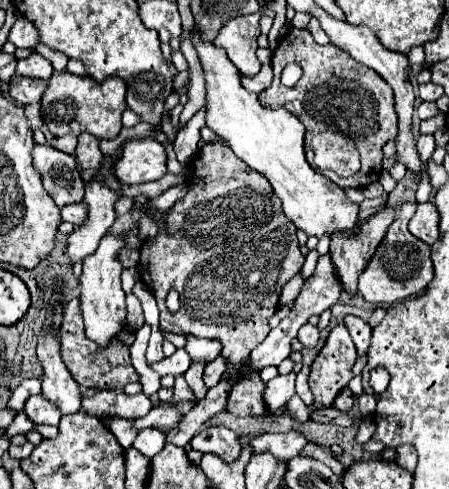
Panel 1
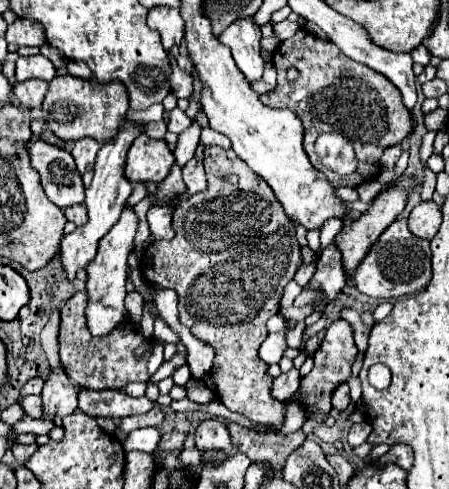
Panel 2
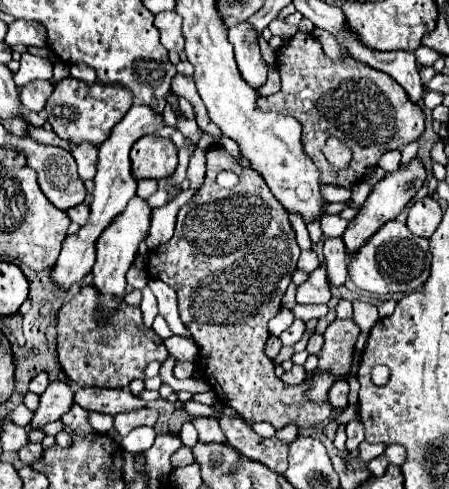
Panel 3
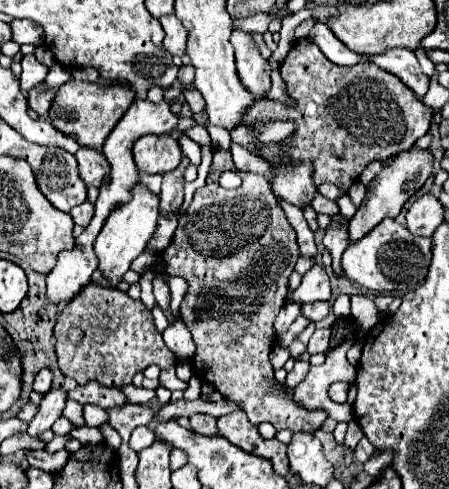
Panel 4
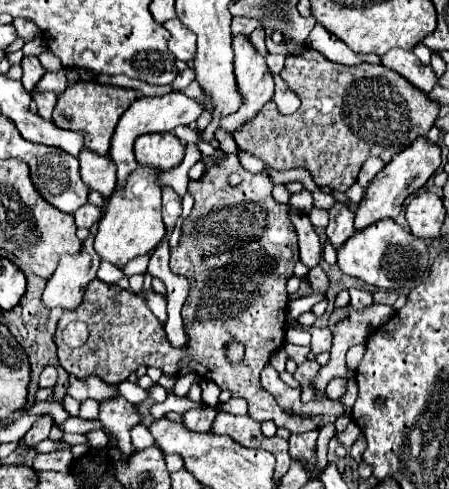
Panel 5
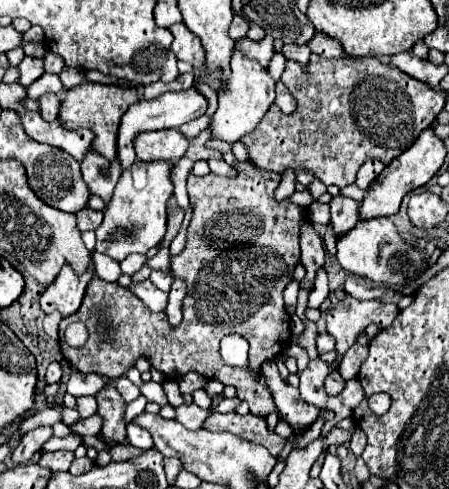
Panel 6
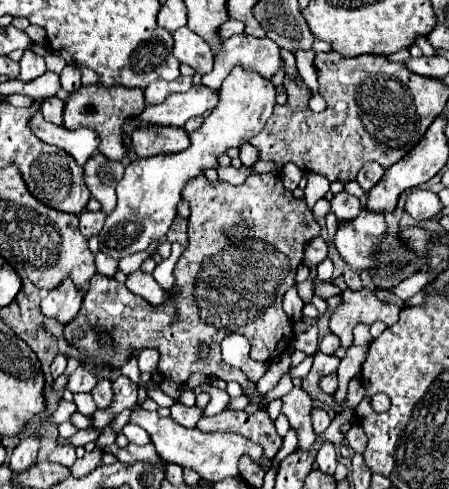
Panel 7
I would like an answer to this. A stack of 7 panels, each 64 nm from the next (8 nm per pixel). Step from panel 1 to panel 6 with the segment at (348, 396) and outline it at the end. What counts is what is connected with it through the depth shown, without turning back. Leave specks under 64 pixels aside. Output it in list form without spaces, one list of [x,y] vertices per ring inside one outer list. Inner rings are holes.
[[[338,372],[328,374],[328,380],[324,382],[324,388],[326,388],[326,394],[328,394],[328,396],[340,394],[340,392],[344,390],[344,386],[346,386],[346,380],[344,380]]]

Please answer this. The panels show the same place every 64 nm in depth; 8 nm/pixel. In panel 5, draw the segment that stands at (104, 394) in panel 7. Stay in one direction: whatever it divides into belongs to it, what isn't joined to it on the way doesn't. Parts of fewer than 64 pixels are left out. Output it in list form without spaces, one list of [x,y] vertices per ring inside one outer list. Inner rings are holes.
[[[118,396],[100,404],[100,422],[108,432],[112,432],[118,438],[122,462],[128,462],[136,452],[130,442],[130,430],[132,426],[142,422],[140,412],[122,396]]]

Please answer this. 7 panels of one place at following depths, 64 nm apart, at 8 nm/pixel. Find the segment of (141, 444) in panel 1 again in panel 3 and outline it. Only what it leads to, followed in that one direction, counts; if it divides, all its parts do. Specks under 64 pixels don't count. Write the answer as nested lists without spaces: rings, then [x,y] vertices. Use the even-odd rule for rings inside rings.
[[[140,426],[136,430],[132,430],[128,436],[122,438],[122,448],[126,452],[132,452],[132,454],[140,454],[140,452],[146,452],[152,444],[154,444],[154,438],[156,438],[156,432],[154,428],[148,428],[148,426]]]

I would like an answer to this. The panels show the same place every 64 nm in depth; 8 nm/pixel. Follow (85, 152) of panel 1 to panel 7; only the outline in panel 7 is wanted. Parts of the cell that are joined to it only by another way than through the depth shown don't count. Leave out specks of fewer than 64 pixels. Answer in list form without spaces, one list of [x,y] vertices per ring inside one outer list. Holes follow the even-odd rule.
[[[94,152],[84,164],[84,180],[92,194],[102,204],[102,212],[112,212],[116,206],[116,184],[120,182],[124,174],[124,162],[114,162],[102,156],[100,152]]]

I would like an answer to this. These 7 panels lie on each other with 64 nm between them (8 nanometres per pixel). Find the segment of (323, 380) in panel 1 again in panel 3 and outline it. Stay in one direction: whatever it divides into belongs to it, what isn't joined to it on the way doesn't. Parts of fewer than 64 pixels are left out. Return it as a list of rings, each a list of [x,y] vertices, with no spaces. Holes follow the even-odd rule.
[[[210,146],[206,150],[206,168],[204,186],[178,212],[172,240],[148,254],[148,276],[166,282],[178,292],[180,318],[192,332],[194,342],[206,354],[202,374],[220,402],[234,408],[248,422],[268,422],[276,430],[290,422],[298,424],[298,428],[312,428],[330,418],[330,404],[312,404],[304,396],[309,387],[307,380],[299,385],[284,386],[274,374],[274,364],[264,354],[264,344],[270,338],[266,324],[280,312],[280,300],[292,280],[300,256],[294,230],[288,222],[288,212],[276,204],[276,198],[268,192],[264,178],[252,168],[236,164],[236,160],[222,146]],[[222,170],[232,170],[238,174],[240,200],[236,200],[236,192],[224,190],[216,184],[216,176]],[[334,320],[324,332],[324,348],[318,352],[316,372],[328,372],[342,378],[350,372],[354,344],[360,328],[354,320]]]

